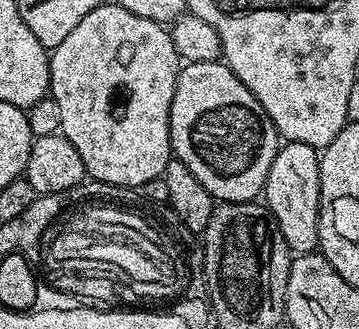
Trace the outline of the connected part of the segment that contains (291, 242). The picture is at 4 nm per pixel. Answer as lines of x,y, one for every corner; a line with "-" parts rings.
291,141
279,148
264,190
264,201
277,221
291,254
313,253
318,244
319,150

